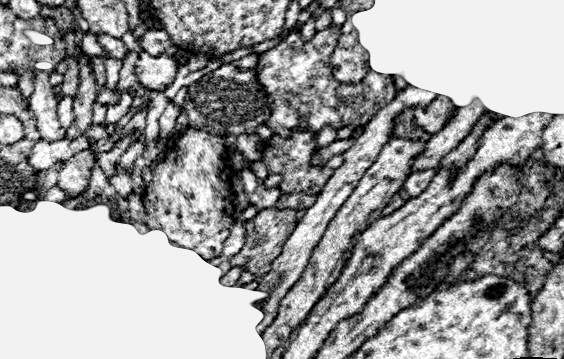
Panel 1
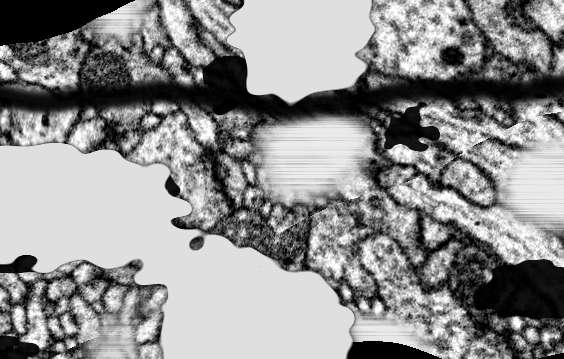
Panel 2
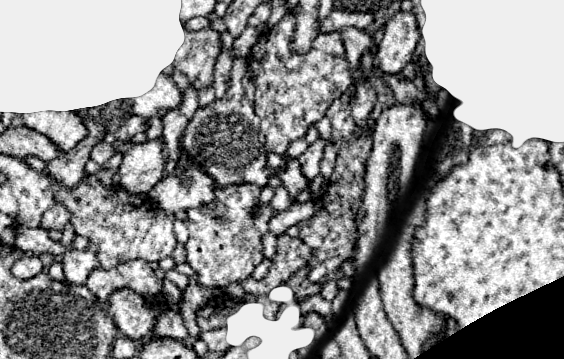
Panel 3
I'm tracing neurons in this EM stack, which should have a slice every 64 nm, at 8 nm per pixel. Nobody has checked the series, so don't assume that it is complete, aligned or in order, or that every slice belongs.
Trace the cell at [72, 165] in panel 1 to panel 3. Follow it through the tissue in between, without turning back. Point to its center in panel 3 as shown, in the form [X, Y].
[132, 315]

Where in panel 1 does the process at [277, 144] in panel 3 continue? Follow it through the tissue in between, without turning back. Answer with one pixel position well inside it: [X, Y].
[295, 73]

